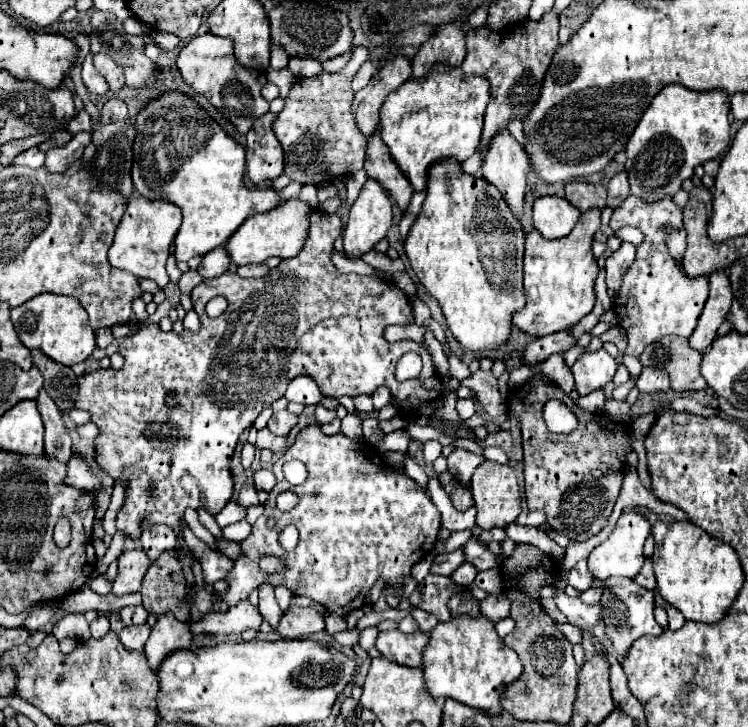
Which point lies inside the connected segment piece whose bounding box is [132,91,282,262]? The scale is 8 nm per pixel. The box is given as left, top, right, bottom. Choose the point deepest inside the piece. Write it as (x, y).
(180, 151)

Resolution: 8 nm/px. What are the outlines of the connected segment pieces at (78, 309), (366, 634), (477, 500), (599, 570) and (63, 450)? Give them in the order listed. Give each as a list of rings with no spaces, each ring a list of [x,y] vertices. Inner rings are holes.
[[[42,293],[40,297],[34,297],[32,301],[14,307],[12,323],[20,341],[28,349],[40,349],[50,359],[62,365],[76,365],[90,357],[96,349],[94,329],[88,325],[88,315],[84,313],[84,307],[74,297]]]
[[[368,627],[368,629],[364,629],[362,635],[360,635],[360,647],[362,647],[364,651],[368,651],[370,647],[374,647],[376,637],[378,637],[378,629],[376,629],[376,627]]]
[[[486,459],[472,475],[472,495],[474,495],[474,507],[478,511],[476,523],[482,529],[506,527],[508,523],[516,521],[516,517],[522,513],[522,497],[520,497],[516,475],[510,465],[500,465],[496,461]]]
[[[638,511],[622,513],[616,527],[614,527],[614,531],[610,533],[610,537],[590,551],[590,555],[588,555],[590,573],[596,579],[608,579],[608,577],[614,577],[614,575],[634,577],[642,569],[642,563],[644,563],[642,547],[644,547],[646,537],[650,535],[650,527],[652,525],[648,523],[648,519],[642,513],[638,513]]]
[[[44,389],[40,391],[36,401],[46,427],[46,437],[44,437],[46,453],[66,463],[72,457],[72,439],[70,439],[68,427],[64,425],[62,413],[56,409],[56,403],[48,397],[48,393],[44,393]]]

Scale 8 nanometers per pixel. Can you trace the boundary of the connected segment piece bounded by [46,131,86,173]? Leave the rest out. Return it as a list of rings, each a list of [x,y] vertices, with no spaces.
[[[86,131],[76,133],[76,135],[68,141],[68,145],[50,149],[50,151],[46,153],[46,167],[48,167],[48,171],[56,171],[56,173],[64,171],[68,163],[72,163],[72,161],[76,161],[76,159],[82,157],[84,147],[86,147]]]

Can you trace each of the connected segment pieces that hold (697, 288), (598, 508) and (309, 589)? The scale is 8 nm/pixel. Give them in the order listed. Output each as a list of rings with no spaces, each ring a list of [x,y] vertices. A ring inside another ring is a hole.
[[[630,195],[628,201],[620,205],[620,209],[614,209],[610,219],[612,229],[622,225],[638,227],[644,233],[644,241],[636,247],[636,261],[626,271],[622,287],[614,301],[614,313],[628,337],[626,353],[640,357],[646,345],[664,335],[692,335],[708,297],[708,279],[688,277],[668,251],[668,229],[682,227],[682,209],[674,203],[672,197],[664,197],[664,201],[646,203],[640,201],[640,197]]]
[[[534,373],[522,387],[512,389],[506,397],[506,405],[508,415],[516,417],[522,427],[524,495],[528,509],[542,509],[548,525],[572,541],[584,541],[600,533],[606,527],[622,489],[626,455],[632,453],[628,425],[612,421],[602,413],[580,409],[544,373]],[[548,399],[564,401],[580,419],[578,429],[566,435],[552,433],[542,419],[542,407]]]
[[[308,425],[304,427],[294,443],[288,447],[288,451],[274,463],[274,475],[278,483],[270,491],[270,497],[266,501],[264,515],[252,525],[252,533],[248,539],[240,543],[242,555],[232,561],[232,569],[228,571],[226,583],[228,589],[220,593],[218,597],[228,603],[228,607],[246,601],[252,589],[258,589],[262,583],[270,583],[274,587],[284,585],[292,591],[292,595],[306,595],[314,599],[316,603],[324,605],[328,611],[340,611],[340,615],[348,615],[354,609],[360,609],[366,603],[366,595],[372,591],[373,585],[378,579],[384,579],[388,587],[392,589],[394,597],[404,595],[404,577],[410,577],[412,565],[418,563],[426,553],[432,553],[436,541],[438,541],[438,529],[440,529],[440,511],[432,503],[428,491],[420,487],[414,479],[410,479],[406,473],[394,471],[390,465],[384,463],[378,449],[366,441],[350,441],[346,435],[324,435],[320,425]],[[288,459],[298,459],[308,469],[308,479],[294,487],[290,485],[282,475],[282,465]],[[280,491],[292,491],[300,497],[298,505],[292,511],[278,511],[276,509],[276,495]],[[266,517],[276,517],[278,525],[274,529],[268,529]],[[286,525],[294,525],[300,531],[300,541],[292,553],[286,553],[280,543],[278,535]],[[262,555],[276,555],[286,561],[286,569],[276,575],[264,575],[258,571],[258,559]]]

